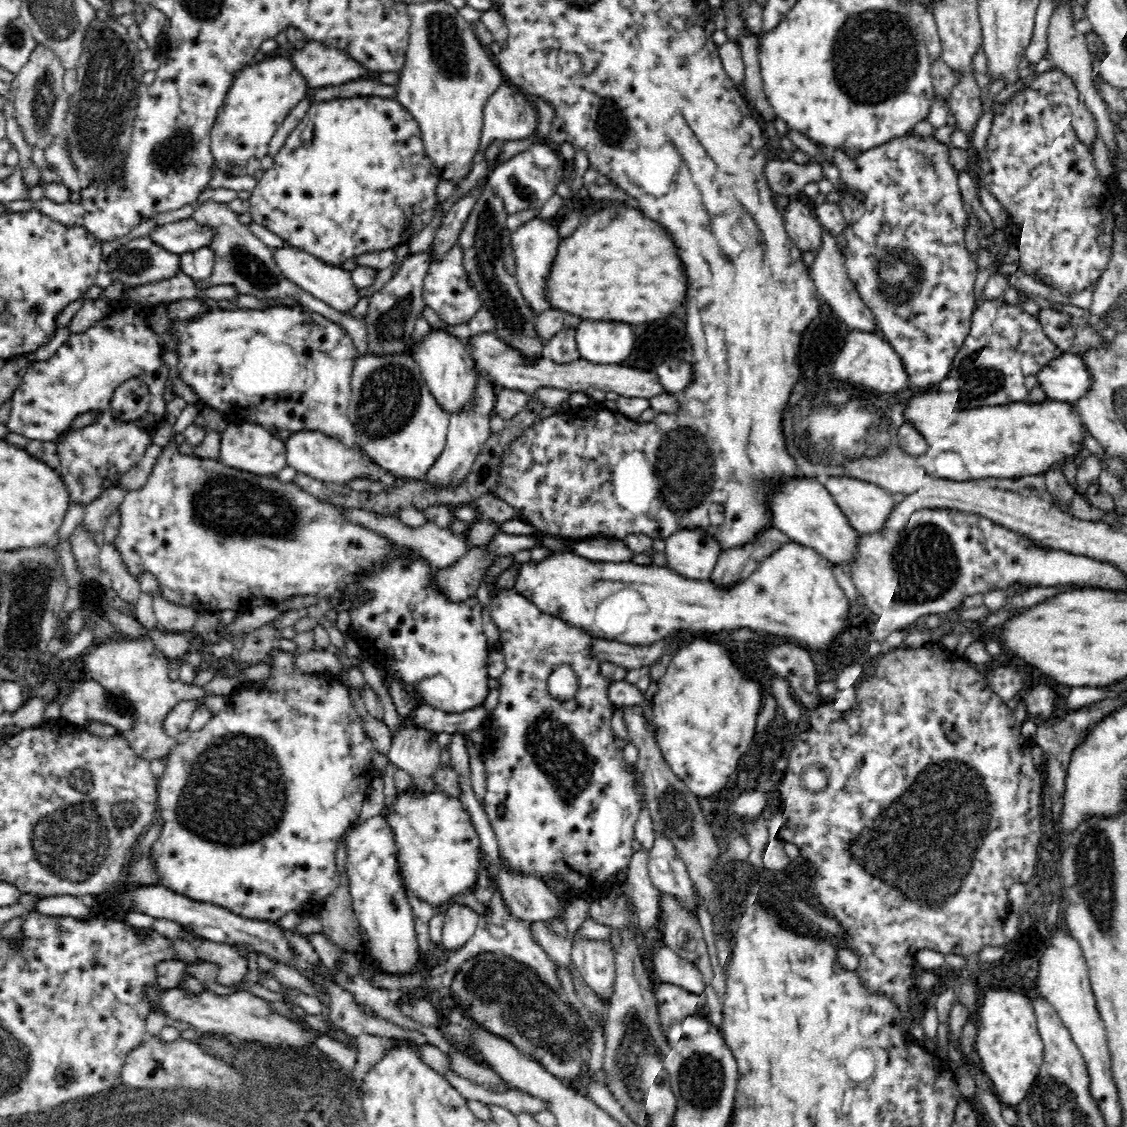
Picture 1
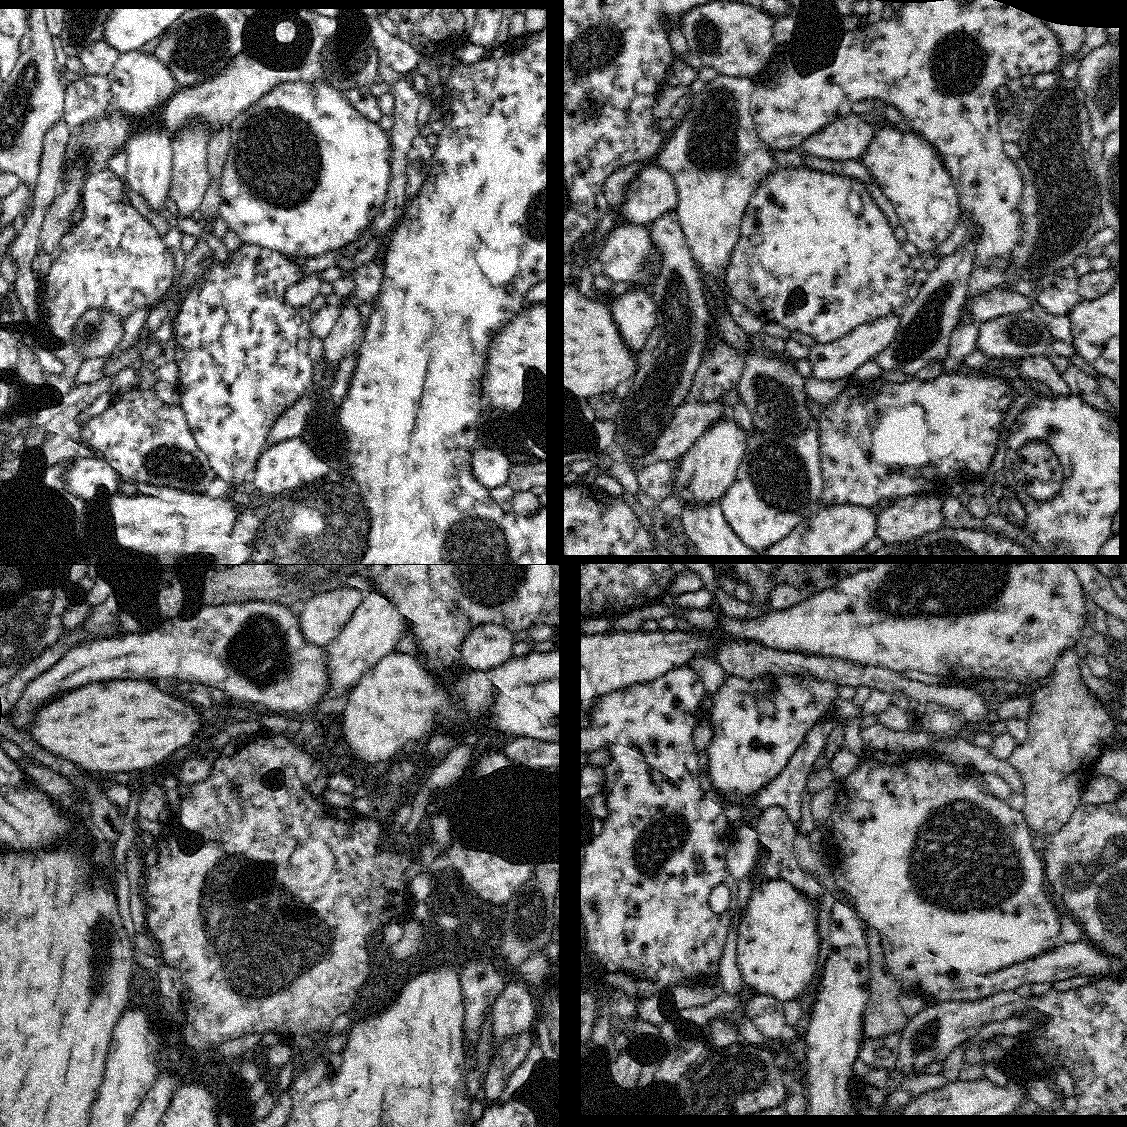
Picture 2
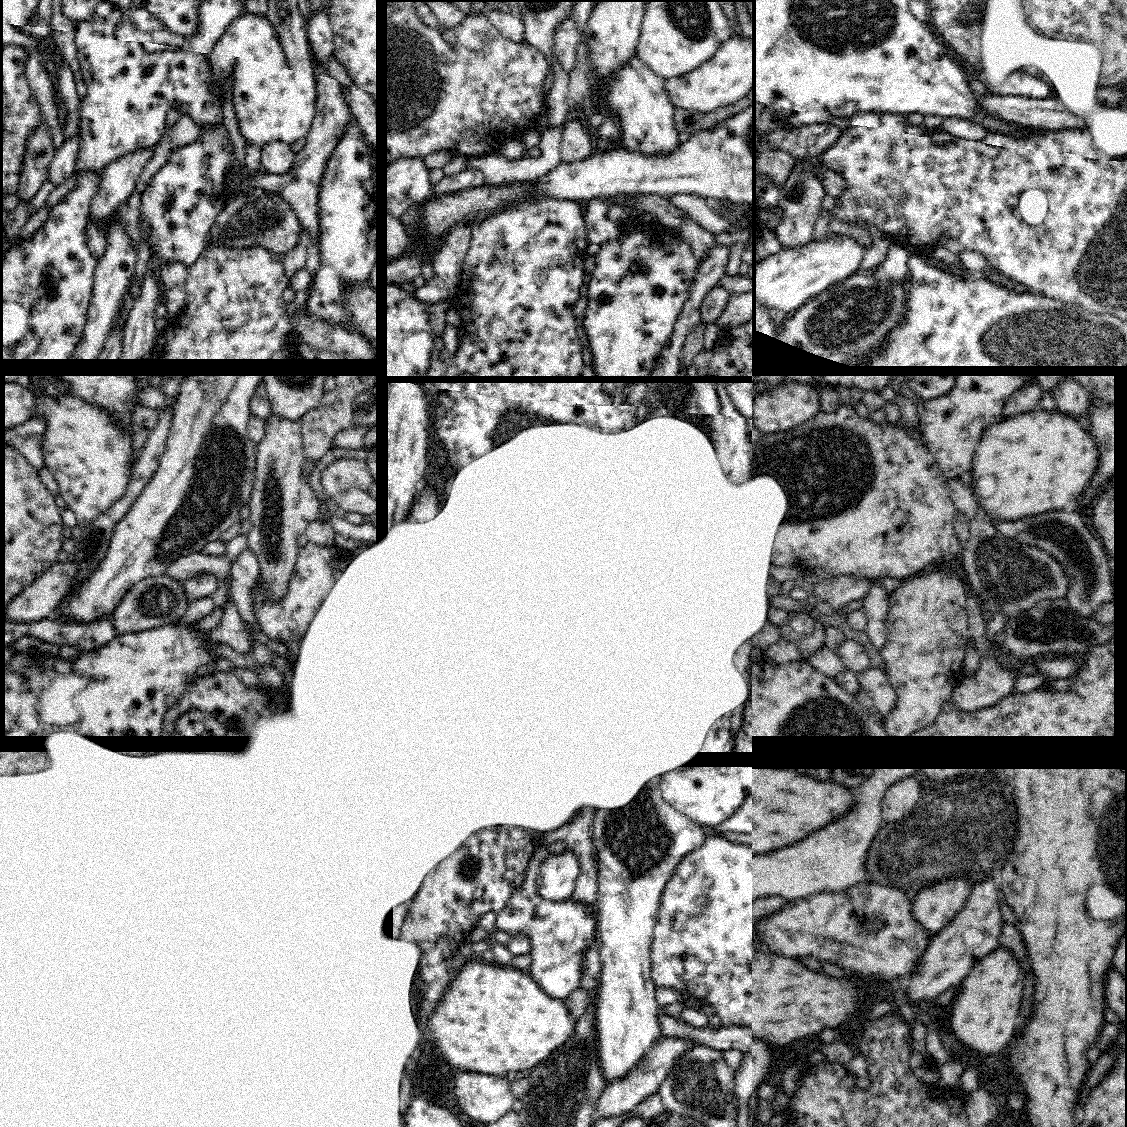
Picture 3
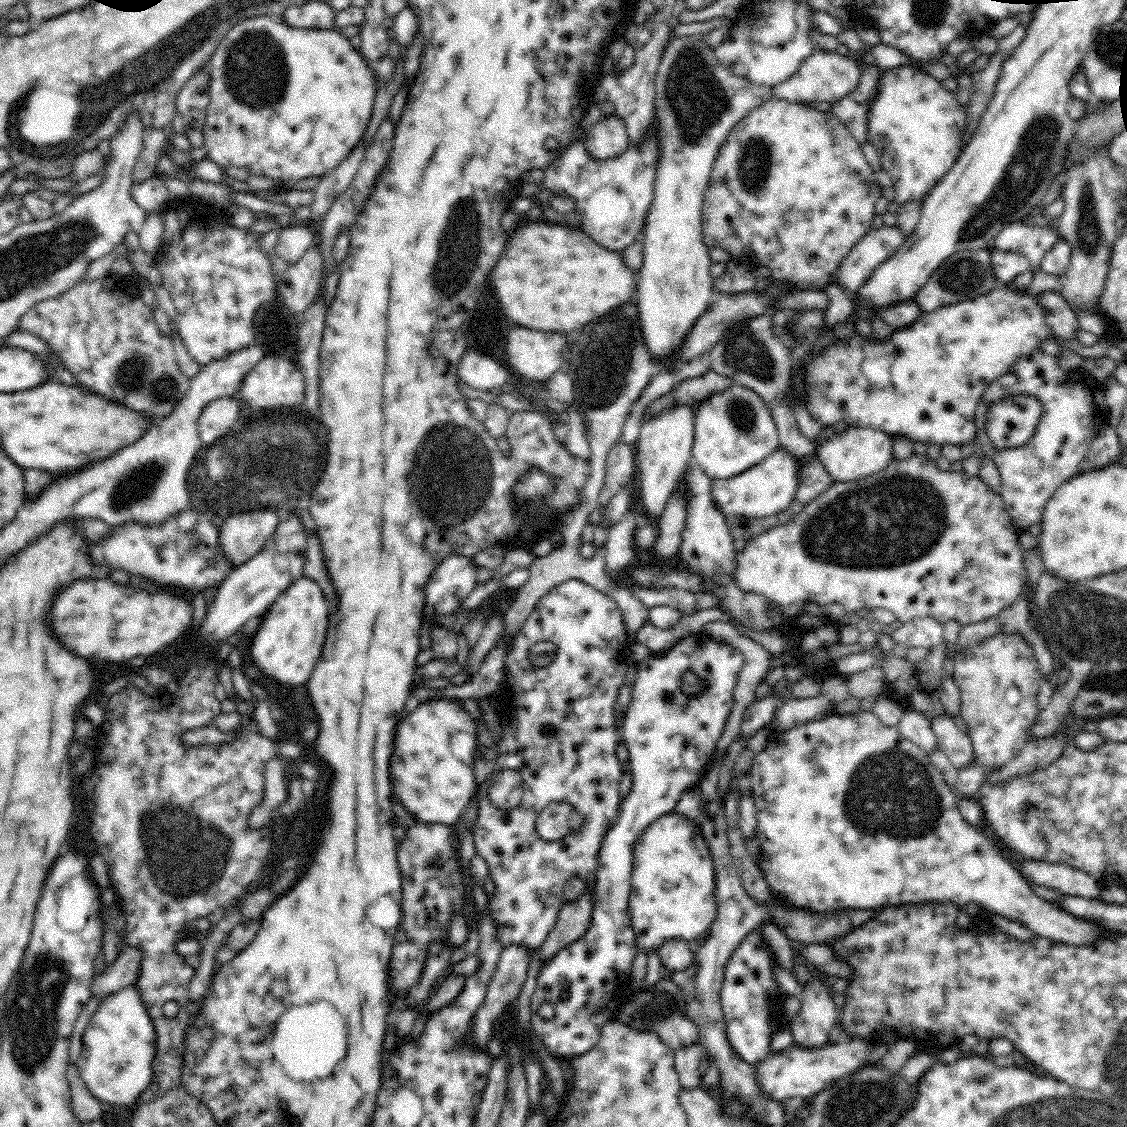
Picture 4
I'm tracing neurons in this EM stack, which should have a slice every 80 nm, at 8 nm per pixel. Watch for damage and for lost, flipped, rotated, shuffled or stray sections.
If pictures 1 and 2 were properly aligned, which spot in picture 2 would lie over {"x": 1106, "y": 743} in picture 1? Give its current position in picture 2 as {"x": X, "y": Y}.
{"x": 84, "y": 834}

